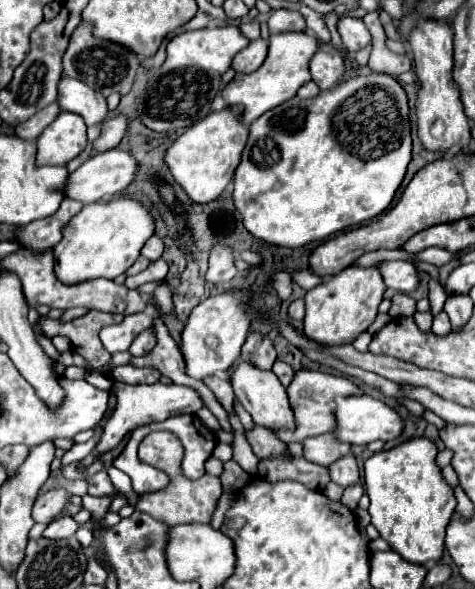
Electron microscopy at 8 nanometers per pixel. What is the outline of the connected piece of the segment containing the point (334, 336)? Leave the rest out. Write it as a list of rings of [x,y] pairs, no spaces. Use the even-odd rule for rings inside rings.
[[[347,266],[339,274],[323,280],[319,286],[311,288],[305,294],[305,328],[303,332],[307,338],[319,342],[319,344],[341,344],[341,342],[353,342],[353,338],[369,328],[369,324],[377,316],[377,306],[383,300],[387,286],[383,282],[383,276],[377,266],[361,268],[361,266]]]

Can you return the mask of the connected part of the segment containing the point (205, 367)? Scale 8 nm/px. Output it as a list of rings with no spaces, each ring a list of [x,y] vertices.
[[[225,292],[209,296],[197,304],[181,334],[181,352],[185,358],[185,372],[195,380],[227,372],[239,358],[241,346],[249,332],[249,298],[247,292]]]

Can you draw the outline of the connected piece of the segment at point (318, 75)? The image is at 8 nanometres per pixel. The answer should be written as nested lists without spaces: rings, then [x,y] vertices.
[[[317,50],[309,62],[309,70],[311,70],[313,82],[321,90],[327,90],[327,88],[333,88],[341,80],[341,76],[345,72],[345,64],[337,50],[333,50],[333,52]]]

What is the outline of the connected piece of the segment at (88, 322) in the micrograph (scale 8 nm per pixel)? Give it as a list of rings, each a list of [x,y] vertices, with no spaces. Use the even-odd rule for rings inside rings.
[[[91,310],[85,316],[75,318],[67,324],[45,318],[41,322],[41,326],[43,326],[43,332],[47,338],[57,336],[57,334],[67,336],[71,340],[71,346],[75,348],[75,352],[81,354],[89,362],[89,370],[103,374],[111,356],[99,340],[99,330],[109,324],[119,324],[121,320],[123,320],[121,314],[107,314],[107,312]]]

